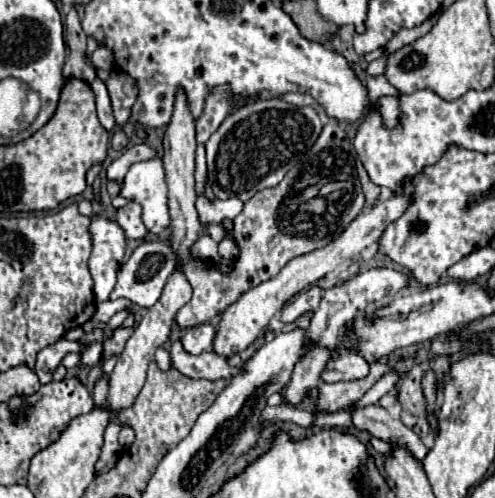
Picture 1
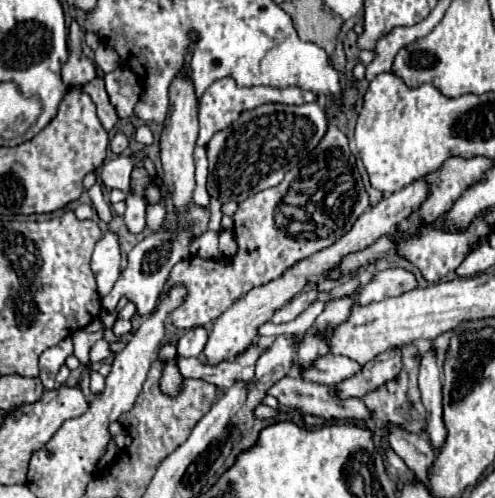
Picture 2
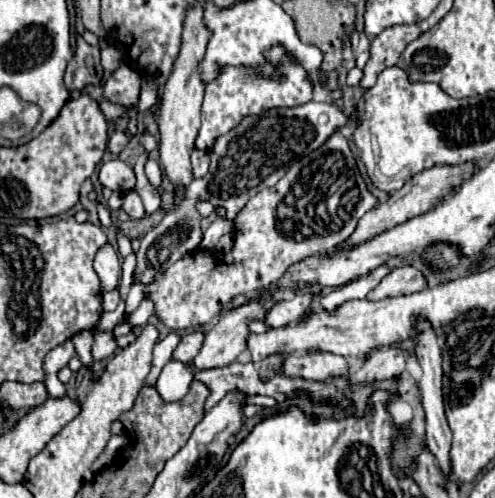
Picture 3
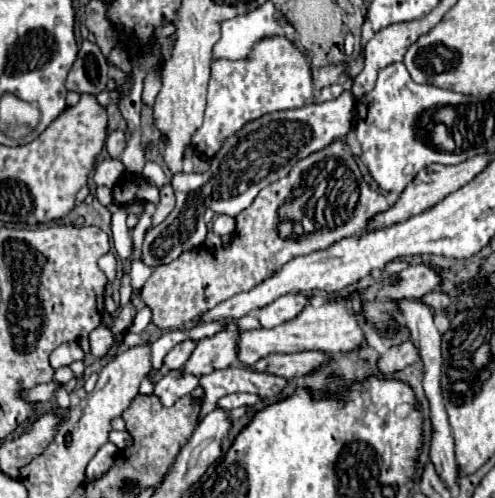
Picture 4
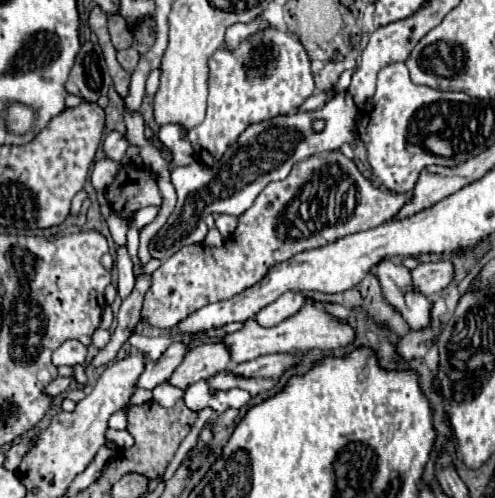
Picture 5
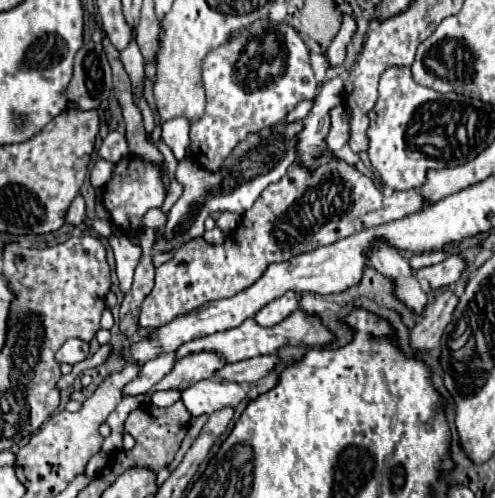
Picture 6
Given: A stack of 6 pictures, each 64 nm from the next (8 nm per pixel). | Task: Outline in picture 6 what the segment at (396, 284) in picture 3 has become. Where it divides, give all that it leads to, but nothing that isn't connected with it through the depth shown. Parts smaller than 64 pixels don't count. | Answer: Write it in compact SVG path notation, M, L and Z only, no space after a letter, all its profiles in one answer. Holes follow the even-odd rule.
M454 254L454 256L450 256L448 260L444 260L442 264L416 270L414 274L416 274L418 280L428 280L428 284L430 284L432 288L442 288L442 286L454 284L454 282L462 276L462 272L464 272L466 268L468 268L466 258Z

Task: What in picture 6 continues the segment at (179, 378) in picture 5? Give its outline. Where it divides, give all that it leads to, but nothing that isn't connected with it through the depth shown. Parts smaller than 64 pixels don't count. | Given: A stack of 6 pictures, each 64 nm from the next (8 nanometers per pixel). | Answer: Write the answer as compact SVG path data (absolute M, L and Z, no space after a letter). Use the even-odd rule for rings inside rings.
M198 352L198 354L186 356L186 358L178 360L174 364L172 372L168 376L164 376L164 380L160 380L148 394L154 394L158 390L180 390L182 392L200 380L212 378L214 372L220 370L222 366L224 366L224 362L214 352Z

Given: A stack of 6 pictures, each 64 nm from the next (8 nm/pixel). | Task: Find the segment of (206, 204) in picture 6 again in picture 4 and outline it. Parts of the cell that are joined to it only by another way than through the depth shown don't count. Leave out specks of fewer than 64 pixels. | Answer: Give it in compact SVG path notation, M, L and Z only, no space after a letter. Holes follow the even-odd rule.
M348 90L330 102L272 112L248 122L238 134L224 142L222 150L212 158L212 164L206 172L178 172L172 176L170 184L176 192L176 208L160 226L146 232L142 244L142 262L156 268L172 262L188 248L198 248L206 236L202 228L202 214L206 208L214 210L216 214L238 216L252 204L262 188L288 176L290 168L298 160L346 138L346 134L352 130L352 122L354 98ZM298 124L304 124L304 130Z

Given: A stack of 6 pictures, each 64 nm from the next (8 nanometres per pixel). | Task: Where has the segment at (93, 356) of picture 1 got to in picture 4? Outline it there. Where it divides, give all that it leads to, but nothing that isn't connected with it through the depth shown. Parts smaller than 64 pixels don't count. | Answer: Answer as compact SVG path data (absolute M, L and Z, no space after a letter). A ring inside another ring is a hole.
M98 326L92 334L90 334L90 350L96 358L102 358L108 348L112 346L112 332L106 326Z

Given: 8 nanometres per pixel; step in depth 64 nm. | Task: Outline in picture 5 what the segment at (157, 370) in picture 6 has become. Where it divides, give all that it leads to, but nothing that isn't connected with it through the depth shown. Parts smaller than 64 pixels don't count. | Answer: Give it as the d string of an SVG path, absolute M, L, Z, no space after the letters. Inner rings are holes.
M174 342L158 360L148 360L146 370L136 380L136 388L154 390L158 384L166 382L176 370L176 366L182 362L184 354L186 354L186 346L182 342Z

